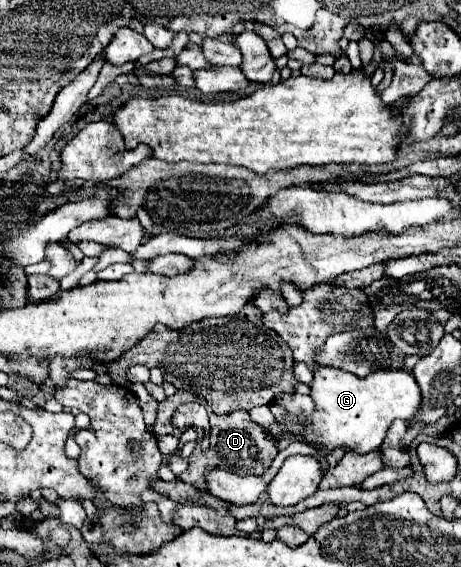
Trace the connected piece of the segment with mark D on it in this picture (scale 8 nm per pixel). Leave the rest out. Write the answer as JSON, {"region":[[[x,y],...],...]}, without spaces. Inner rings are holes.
{"region":[[[208,410],[208,416],[210,416],[210,448],[206,452],[202,452],[200,448],[194,448],[194,452],[188,458],[188,462],[190,462],[188,470],[182,472],[178,476],[178,480],[206,490],[204,472],[212,470],[212,468],[222,468],[222,470],[236,472],[236,474],[262,476],[278,454],[276,442],[268,436],[268,432],[262,426],[258,426],[256,422],[252,422],[248,412],[242,412],[242,410],[232,412],[228,416],[218,416],[212,410]]]}

